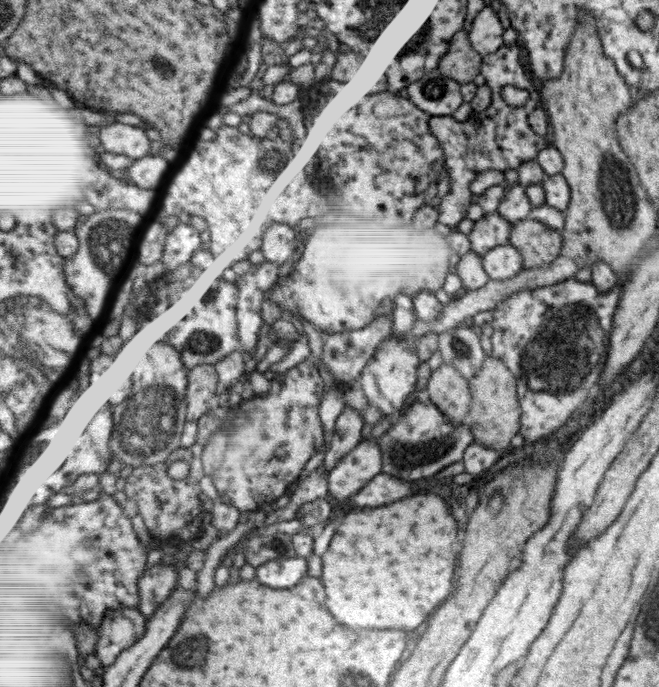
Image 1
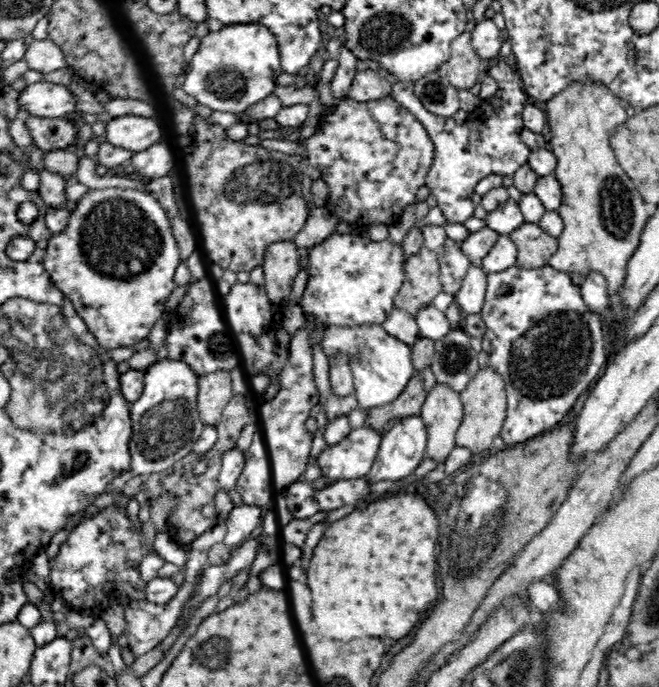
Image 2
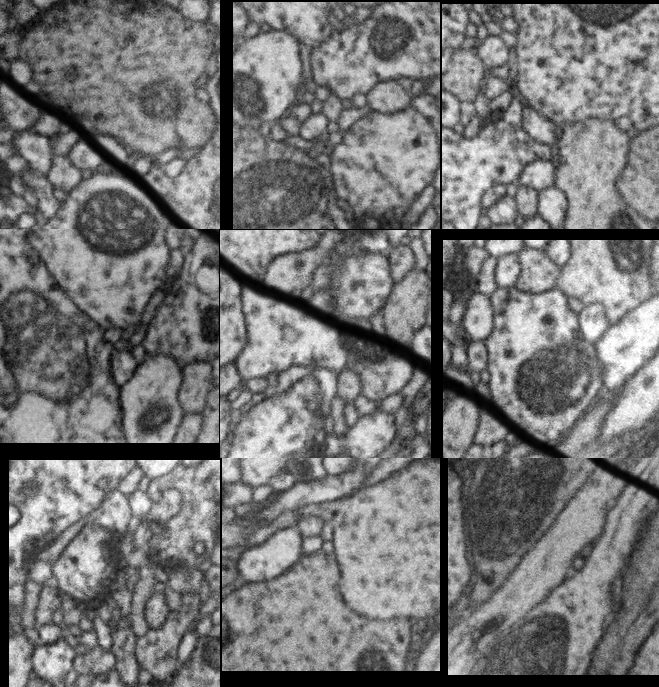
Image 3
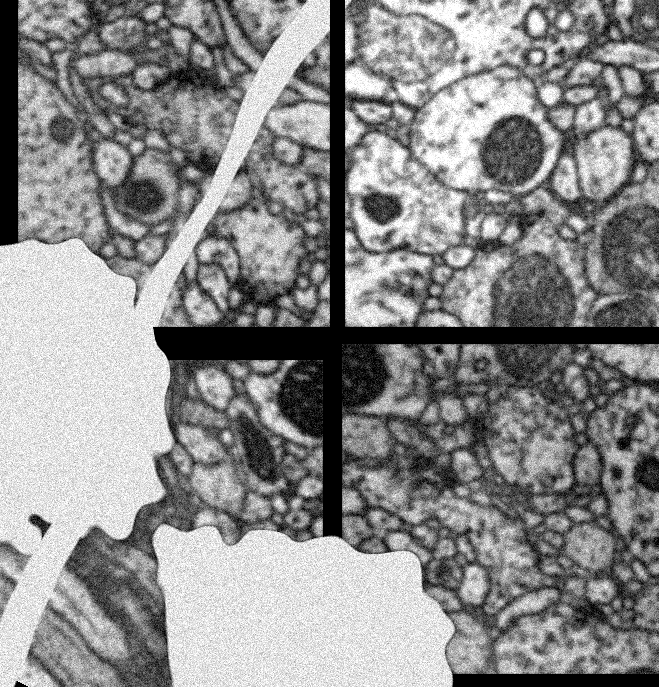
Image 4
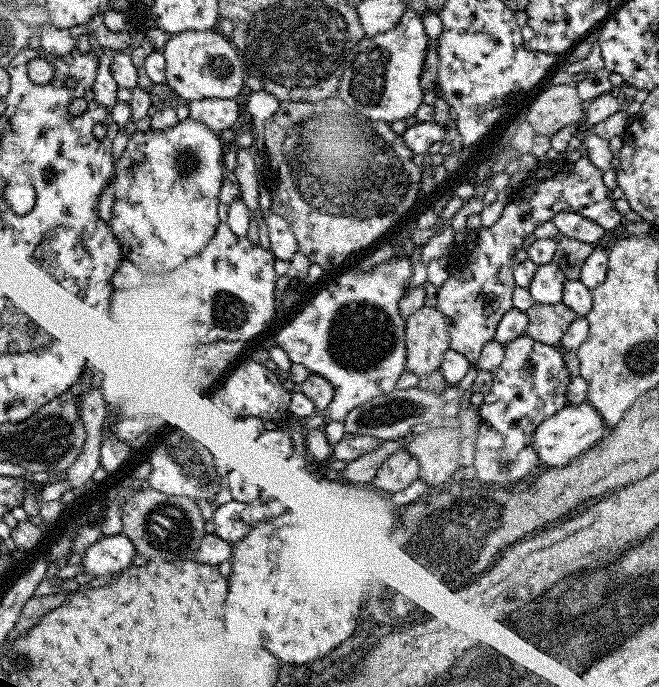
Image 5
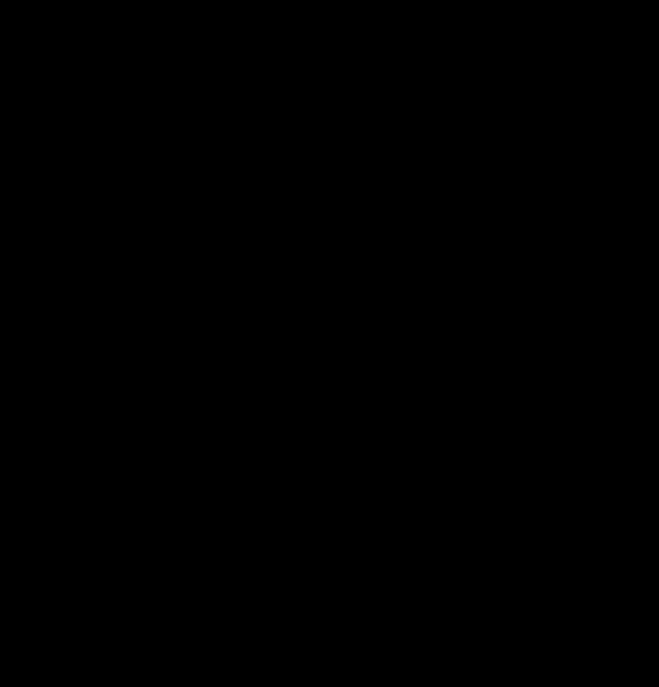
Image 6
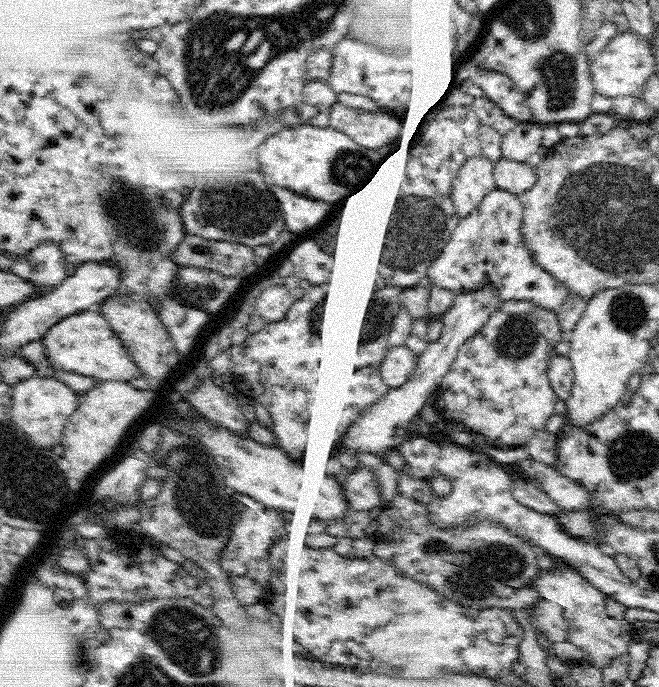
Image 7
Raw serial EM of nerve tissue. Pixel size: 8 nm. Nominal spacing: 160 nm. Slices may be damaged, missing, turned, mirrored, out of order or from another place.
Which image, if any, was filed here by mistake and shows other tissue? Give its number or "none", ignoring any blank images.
7

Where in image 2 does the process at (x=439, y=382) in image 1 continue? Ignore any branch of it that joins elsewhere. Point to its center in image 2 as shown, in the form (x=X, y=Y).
(x=442, y=410)

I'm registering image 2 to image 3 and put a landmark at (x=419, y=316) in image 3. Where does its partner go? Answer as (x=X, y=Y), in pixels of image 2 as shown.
(x=428, y=305)

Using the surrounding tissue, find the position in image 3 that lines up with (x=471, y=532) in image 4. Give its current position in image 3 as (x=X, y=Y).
(x=479, y=194)

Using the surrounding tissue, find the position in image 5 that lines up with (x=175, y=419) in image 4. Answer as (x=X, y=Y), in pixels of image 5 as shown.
(x=373, y=486)

